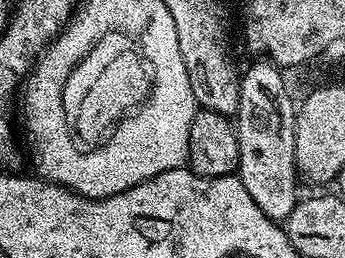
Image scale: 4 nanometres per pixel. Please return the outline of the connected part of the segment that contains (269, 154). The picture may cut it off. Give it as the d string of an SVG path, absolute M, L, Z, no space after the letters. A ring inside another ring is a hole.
M256 59L240 78L240 106L234 114L236 138L240 144L238 176L242 187L250 191L250 199L262 207L264 214L277 223L287 222L298 200L296 194L296 110L288 85L279 68L271 60Z

